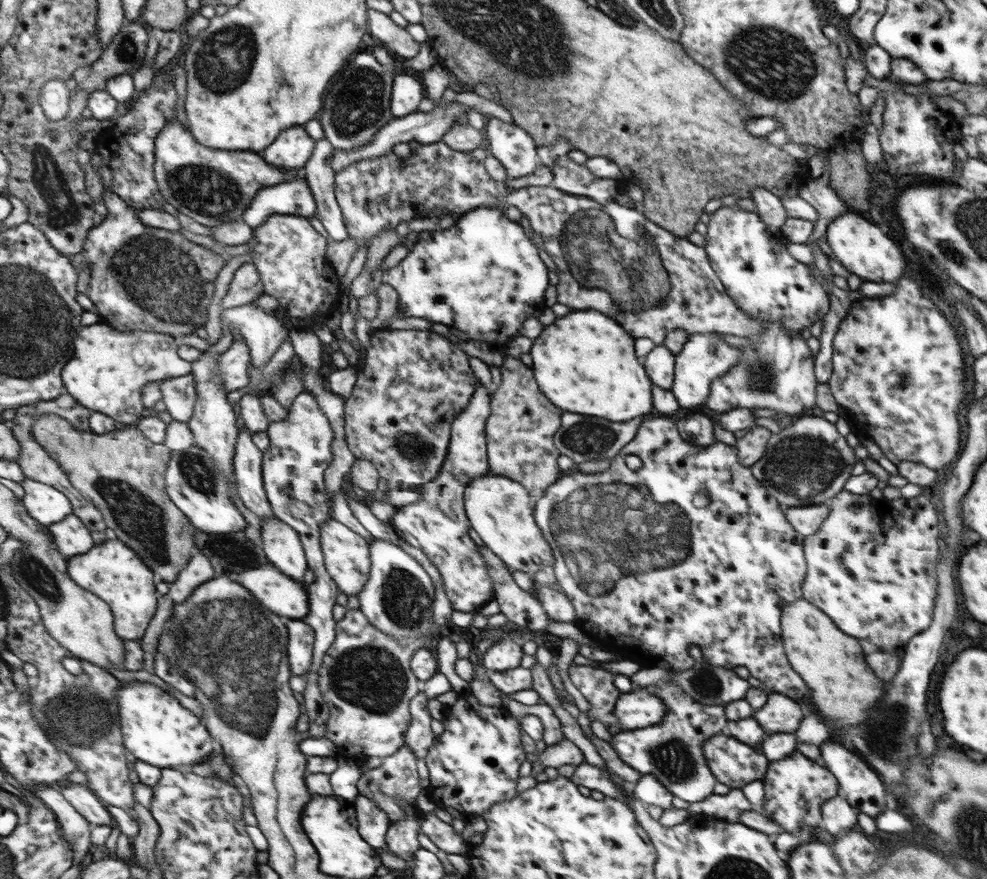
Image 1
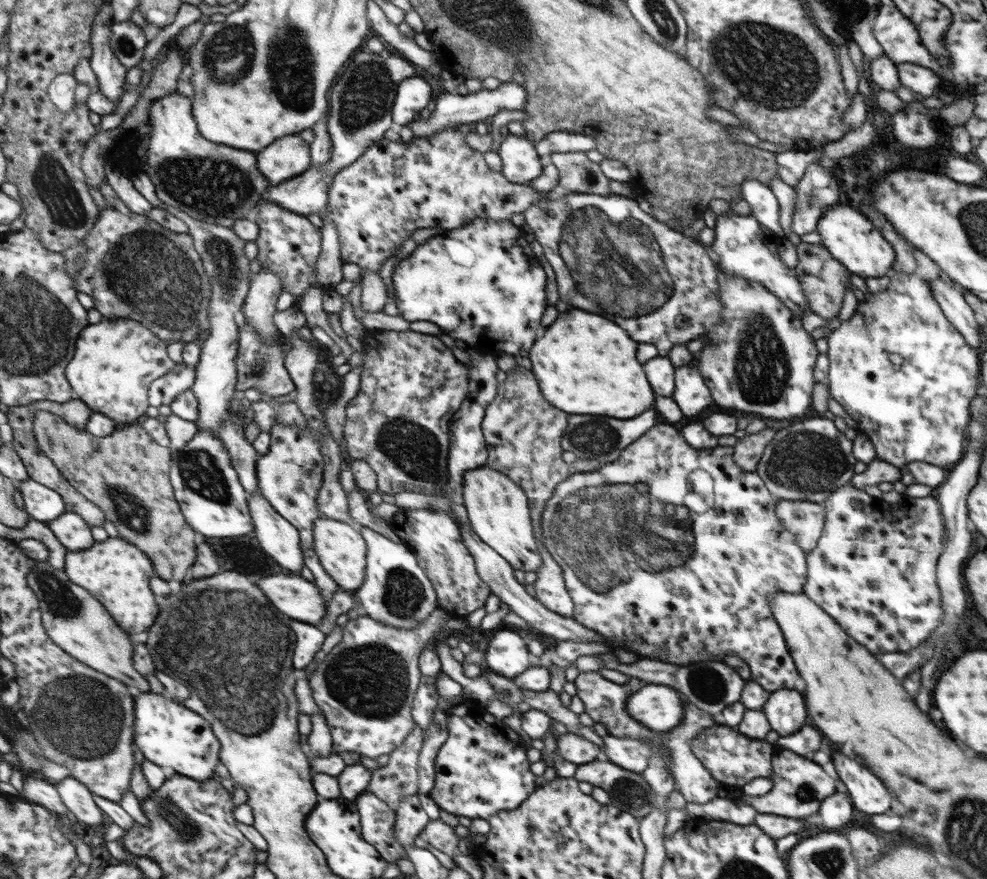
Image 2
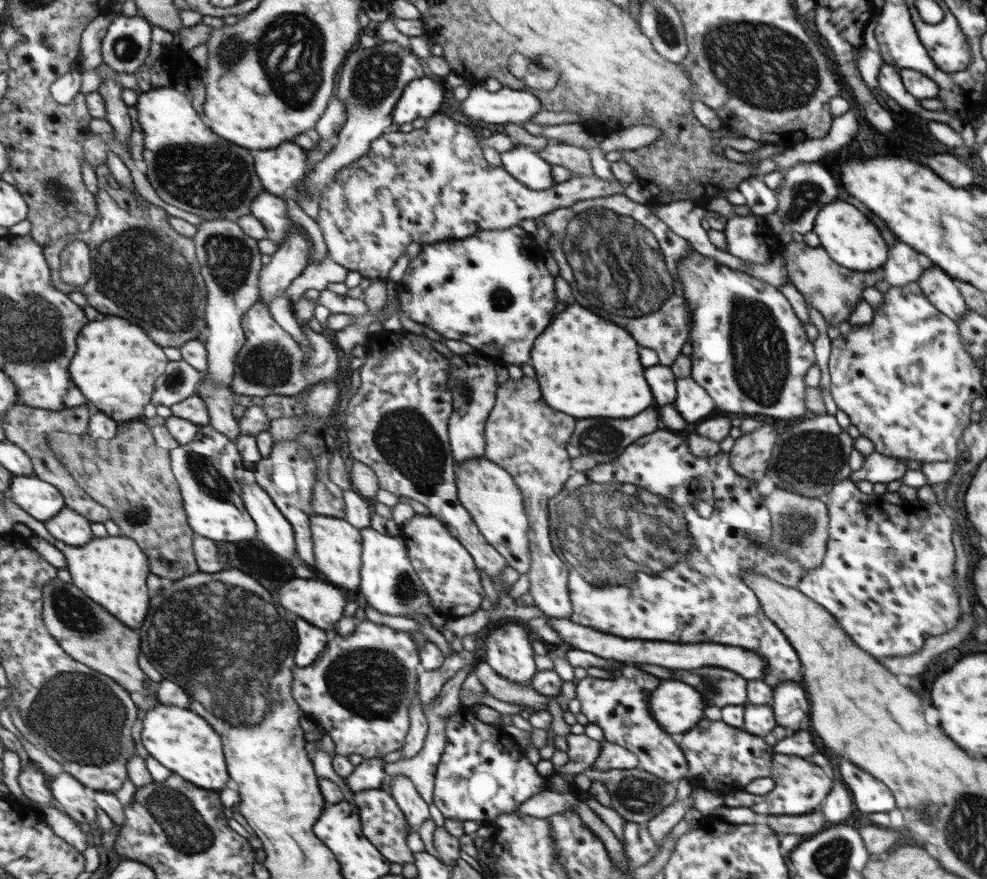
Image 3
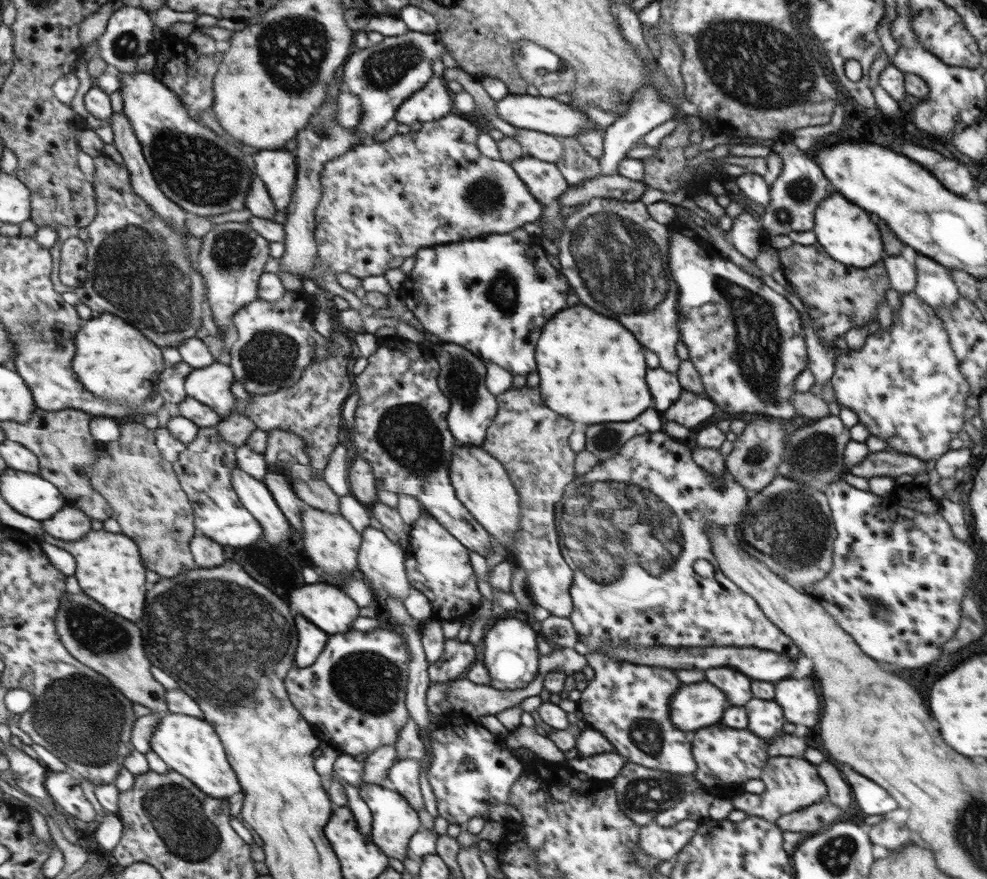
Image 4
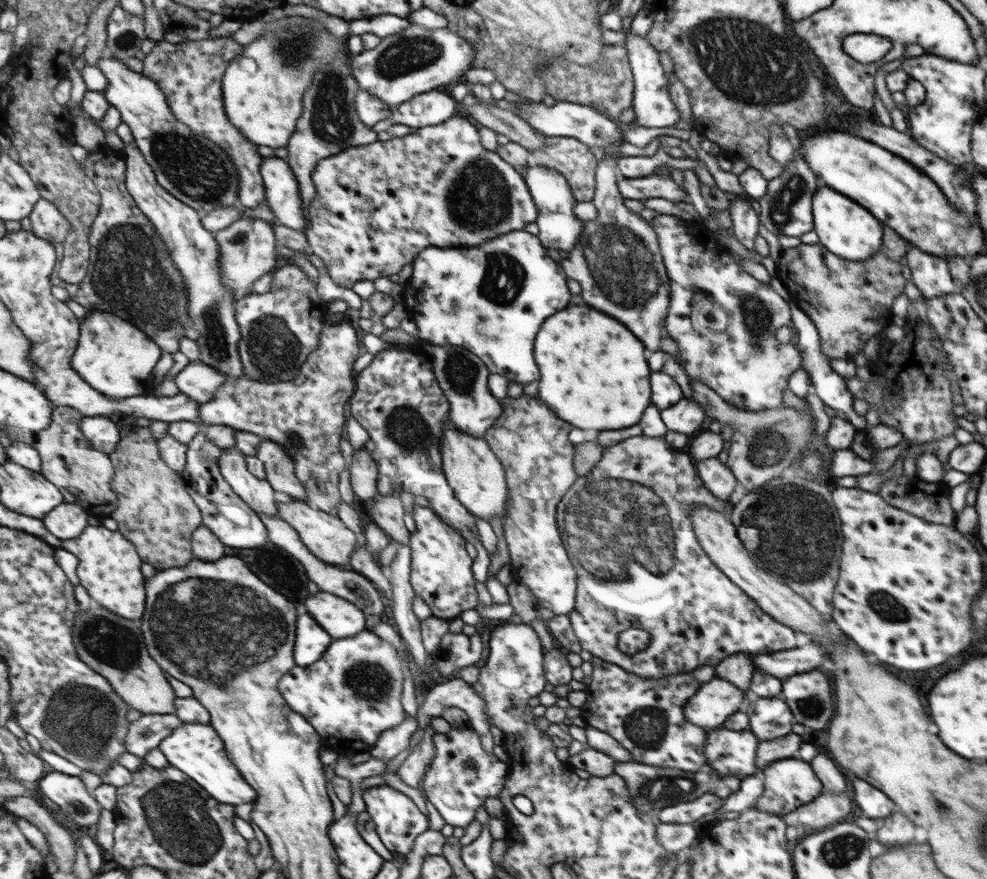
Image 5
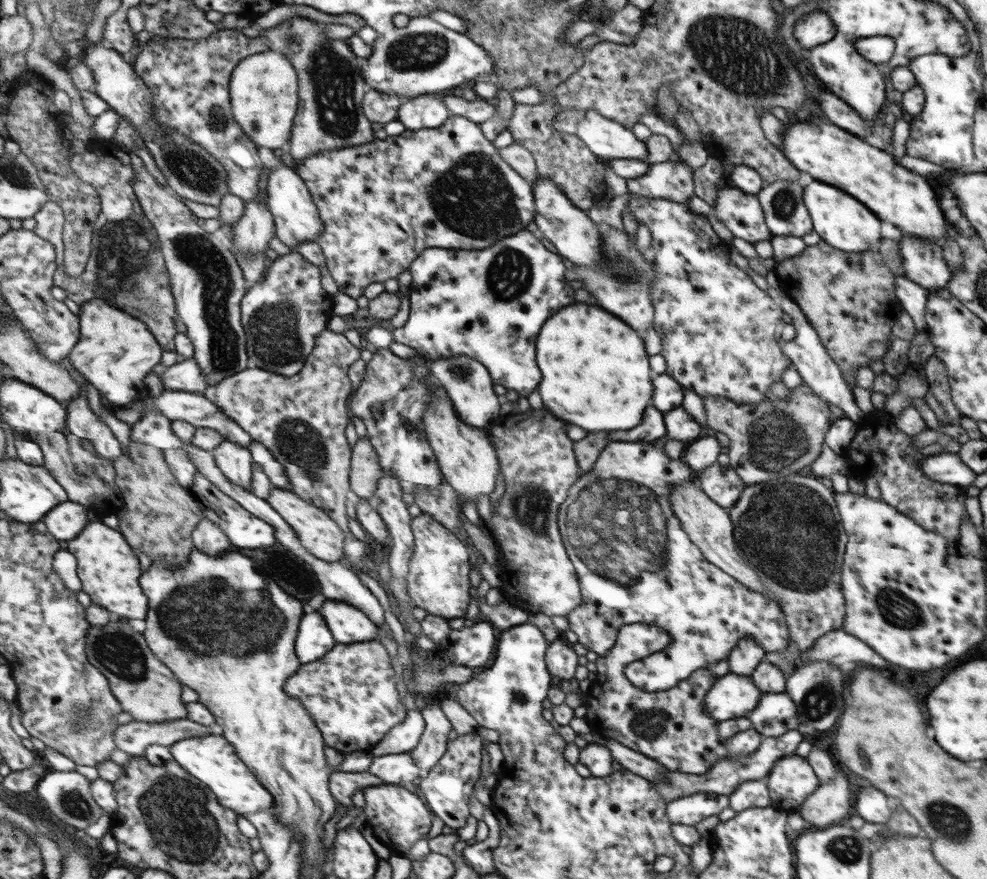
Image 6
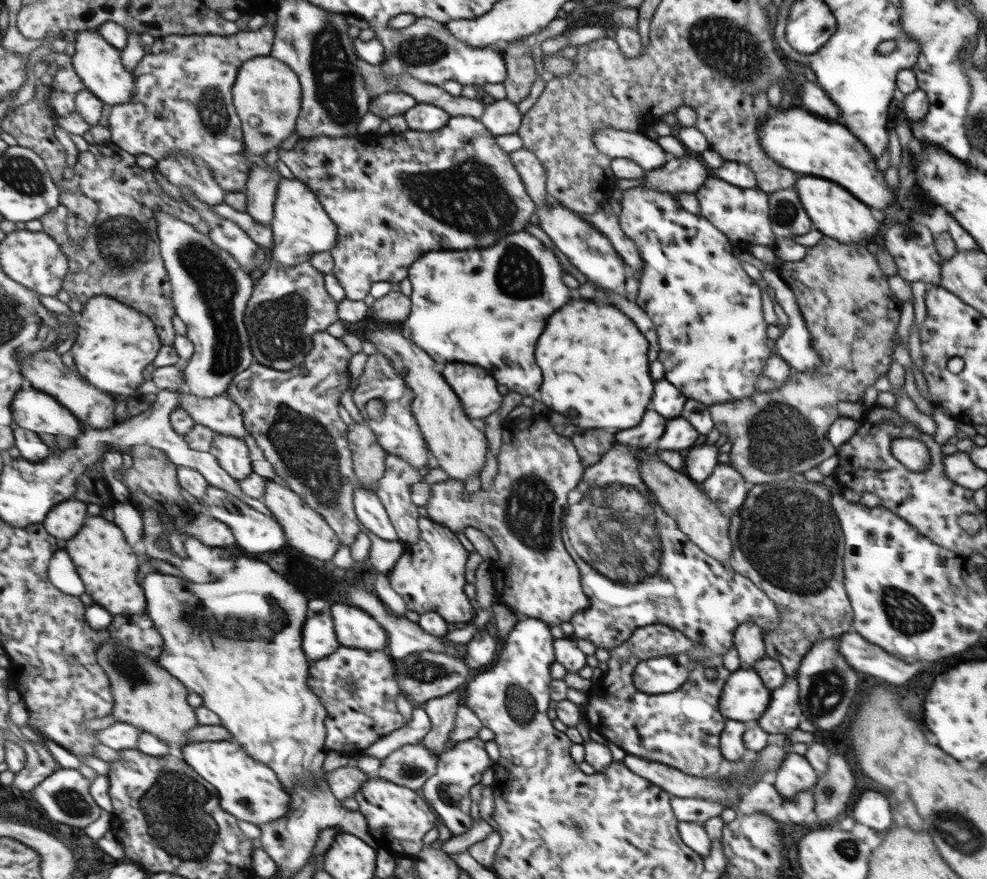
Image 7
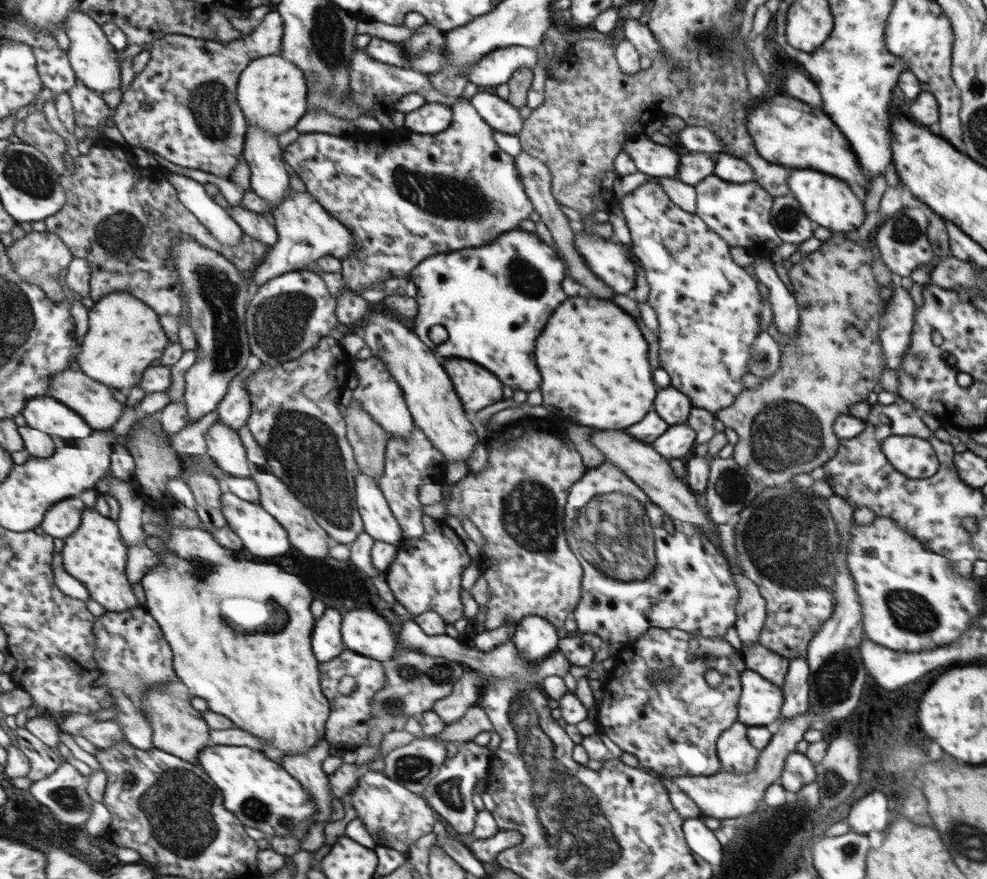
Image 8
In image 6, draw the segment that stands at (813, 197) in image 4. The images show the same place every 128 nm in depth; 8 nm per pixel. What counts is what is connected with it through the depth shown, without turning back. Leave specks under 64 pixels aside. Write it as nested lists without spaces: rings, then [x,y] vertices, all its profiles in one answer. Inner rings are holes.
[[[803,172],[798,180],[765,183],[756,197],[765,224],[775,236],[801,237],[812,230],[812,222],[802,201],[803,187],[814,178]]]

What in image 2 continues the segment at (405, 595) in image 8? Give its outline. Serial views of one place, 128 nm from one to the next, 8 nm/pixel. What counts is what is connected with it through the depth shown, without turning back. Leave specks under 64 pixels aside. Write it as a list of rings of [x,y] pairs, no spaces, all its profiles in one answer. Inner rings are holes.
[[[401,509],[389,523],[390,534],[405,544],[414,554],[416,563],[429,579],[433,587],[436,603],[447,615],[469,614],[485,604],[490,587],[483,584],[482,577],[475,574],[473,559],[465,544],[459,538],[459,526],[455,518],[447,512],[435,510]]]

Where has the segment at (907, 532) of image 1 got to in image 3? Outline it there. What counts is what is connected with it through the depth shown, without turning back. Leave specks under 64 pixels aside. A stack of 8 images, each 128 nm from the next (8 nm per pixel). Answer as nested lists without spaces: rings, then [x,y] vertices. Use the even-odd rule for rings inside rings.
[[[840,480],[835,483],[832,490],[822,499],[829,510],[829,542],[831,544],[829,542],[826,544],[827,556],[825,556],[825,560],[822,560],[818,567],[808,569],[806,571],[807,576],[803,574],[803,584],[798,584],[797,588],[799,592],[822,605],[827,613],[834,616],[834,619],[850,635],[854,643],[863,649],[863,652],[868,652],[875,658],[885,658],[887,656],[901,658],[919,652],[927,637],[938,637],[940,634],[950,631],[956,625],[961,615],[959,613],[959,596],[956,593],[956,588],[953,588],[953,578],[951,578],[955,554],[953,554],[951,538],[949,538],[951,536],[951,520],[945,516],[943,507],[940,507],[937,503],[920,501],[918,498],[913,501],[902,501],[899,505],[890,504],[875,493],[861,493],[852,480]]]

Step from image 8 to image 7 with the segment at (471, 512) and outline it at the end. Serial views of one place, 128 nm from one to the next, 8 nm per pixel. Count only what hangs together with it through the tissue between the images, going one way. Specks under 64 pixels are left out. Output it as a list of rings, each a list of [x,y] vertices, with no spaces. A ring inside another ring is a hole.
[[[511,422],[507,428],[503,428],[503,439],[496,458],[497,474],[488,490],[468,492],[463,483],[447,479],[445,482],[430,484],[431,496],[425,508],[427,518],[443,524],[445,528],[453,525],[461,530],[465,526],[473,526],[493,543],[497,550],[497,560],[490,562],[488,569],[497,602],[508,606],[514,615],[559,625],[561,622],[569,623],[569,618],[583,611],[589,603],[589,598],[580,585],[579,571],[565,552],[559,536],[565,496],[581,479],[583,466],[579,464],[577,449],[571,446],[569,438],[563,440],[555,436],[551,426],[539,428],[545,428],[547,432],[539,430],[537,434],[531,434],[531,430],[525,428],[525,422]]]

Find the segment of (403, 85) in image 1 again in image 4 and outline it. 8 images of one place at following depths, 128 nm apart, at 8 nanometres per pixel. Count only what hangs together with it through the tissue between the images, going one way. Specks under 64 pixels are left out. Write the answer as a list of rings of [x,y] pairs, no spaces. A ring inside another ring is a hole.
[[[433,60],[431,78],[425,83],[425,86],[419,88],[417,92],[413,92],[395,110],[393,118],[399,124],[410,125],[411,122],[422,124],[449,115],[451,98],[447,94],[447,88],[441,84],[441,80],[435,78],[435,76],[441,76],[444,69],[440,60]]]

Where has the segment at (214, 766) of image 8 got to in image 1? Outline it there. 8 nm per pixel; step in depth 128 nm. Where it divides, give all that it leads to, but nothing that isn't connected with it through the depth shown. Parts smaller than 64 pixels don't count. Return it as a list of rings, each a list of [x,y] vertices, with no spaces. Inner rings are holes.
[[[139,681],[118,690],[122,731],[127,751],[159,768],[188,769],[213,754],[215,744],[205,720],[179,704],[179,699],[152,683]]]

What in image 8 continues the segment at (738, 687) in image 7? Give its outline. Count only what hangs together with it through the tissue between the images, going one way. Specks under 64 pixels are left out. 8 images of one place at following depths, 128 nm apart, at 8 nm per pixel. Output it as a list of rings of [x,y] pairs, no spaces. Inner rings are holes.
[[[749,669],[741,674],[741,683],[737,722],[747,727],[765,727],[780,718],[785,697],[778,685],[774,685],[766,677]]]

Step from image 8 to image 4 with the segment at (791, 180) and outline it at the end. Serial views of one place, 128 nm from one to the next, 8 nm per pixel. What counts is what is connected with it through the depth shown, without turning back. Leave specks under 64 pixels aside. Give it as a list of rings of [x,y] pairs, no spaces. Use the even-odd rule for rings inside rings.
[[[831,193],[821,199],[814,210],[812,231],[825,251],[844,265],[855,268],[867,268],[881,258],[881,239],[877,226],[869,220],[867,211],[863,212],[859,205],[847,202],[841,194]]]

